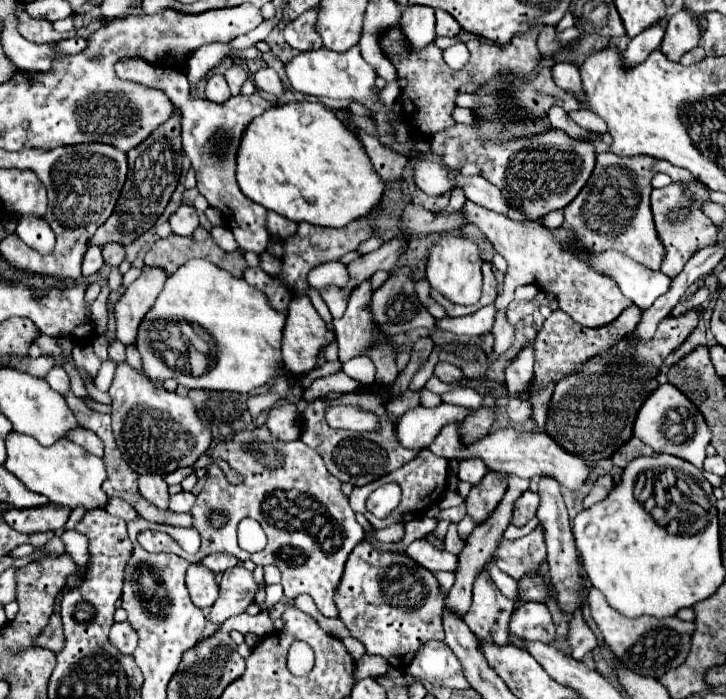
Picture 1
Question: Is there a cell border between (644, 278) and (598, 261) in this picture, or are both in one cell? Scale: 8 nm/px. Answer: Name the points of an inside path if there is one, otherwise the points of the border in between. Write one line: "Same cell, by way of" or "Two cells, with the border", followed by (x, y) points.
Same cell, by way of (621, 275)

